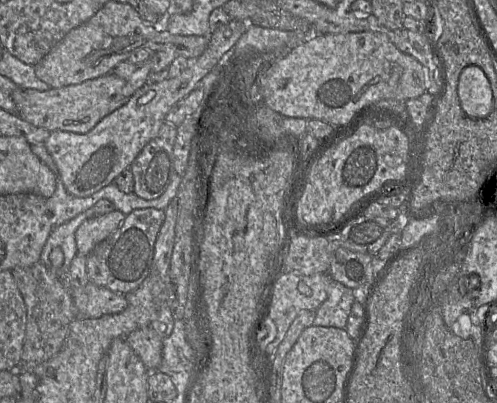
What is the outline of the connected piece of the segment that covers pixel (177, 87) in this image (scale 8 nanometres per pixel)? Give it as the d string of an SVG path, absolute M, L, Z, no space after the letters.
M231 20L228 24L210 32L207 48L199 57L188 59L188 67L179 76L167 78L160 82L147 81L123 106L102 118L89 132L79 134L67 131L52 131L44 145L58 168L59 176L67 192L79 198L88 197L113 183L123 170L130 168L142 149L156 137L161 126L165 123L165 117L170 109L178 101L189 95L200 81L218 65L221 58L233 49L245 33L247 26L247 22Z

